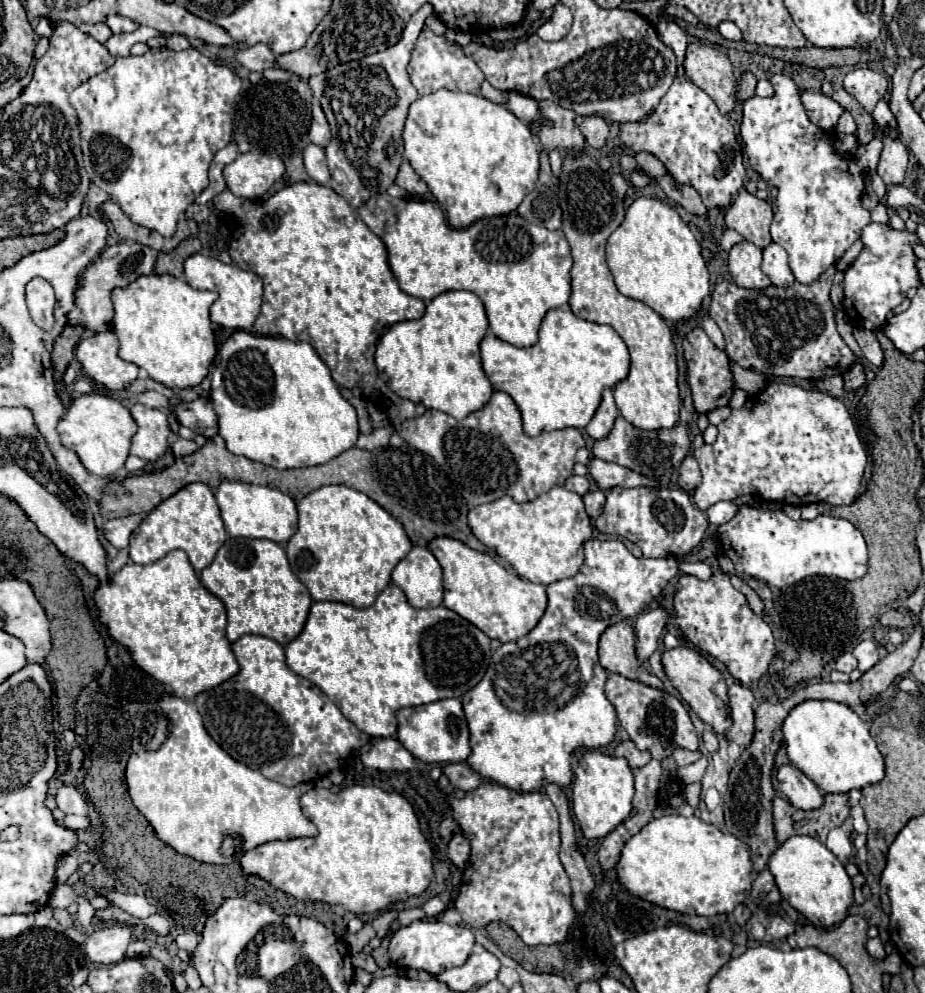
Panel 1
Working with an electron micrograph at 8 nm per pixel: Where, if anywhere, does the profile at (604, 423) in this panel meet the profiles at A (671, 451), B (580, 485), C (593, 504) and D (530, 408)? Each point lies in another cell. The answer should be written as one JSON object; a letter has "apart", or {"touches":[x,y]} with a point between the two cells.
{"A":{"touches":[609,431]},"B":"apart","C":"apart","D":{"touches":[598,405]}}

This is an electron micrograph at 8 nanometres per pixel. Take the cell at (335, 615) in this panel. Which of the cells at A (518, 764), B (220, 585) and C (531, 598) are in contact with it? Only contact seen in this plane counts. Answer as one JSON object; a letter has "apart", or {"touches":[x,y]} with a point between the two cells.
{"A":{"touches":[482,676]},"B":{"touches":[302,626]},"C":{"touches":[467,620]}}

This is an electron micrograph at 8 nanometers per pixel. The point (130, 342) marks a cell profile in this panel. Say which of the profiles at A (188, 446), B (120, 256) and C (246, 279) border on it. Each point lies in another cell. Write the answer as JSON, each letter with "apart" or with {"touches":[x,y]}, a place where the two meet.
{"A":"apart","B":{"touches":[122,287]},"C":{"touches":[205,290]}}

